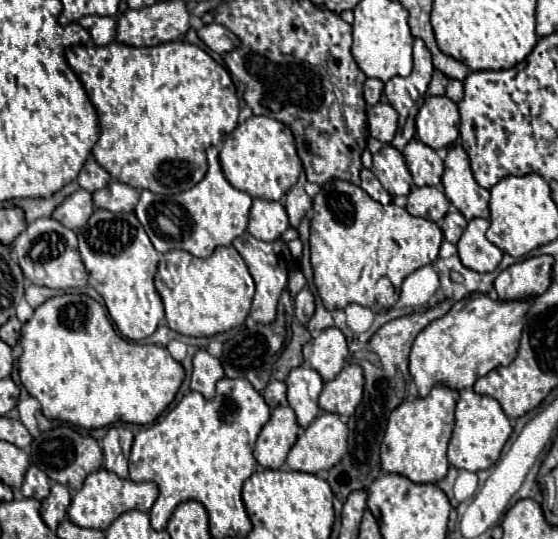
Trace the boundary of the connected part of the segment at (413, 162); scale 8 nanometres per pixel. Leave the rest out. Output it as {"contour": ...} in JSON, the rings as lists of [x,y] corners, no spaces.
{"contour":[[[411,139],[403,149],[405,163],[413,175],[413,183],[417,187],[423,185],[439,185],[443,175],[443,161],[435,149],[427,147],[419,139]]]}

